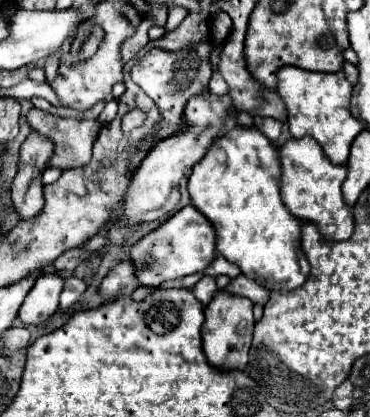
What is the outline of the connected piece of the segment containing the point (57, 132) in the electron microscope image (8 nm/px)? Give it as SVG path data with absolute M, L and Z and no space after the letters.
M31 109L27 113L27 125L53 141L55 151L47 163L47 167L57 167L61 171L83 167L91 159L91 143L97 139L101 129L99 121L79 121L79 119L63 119L39 109Z

